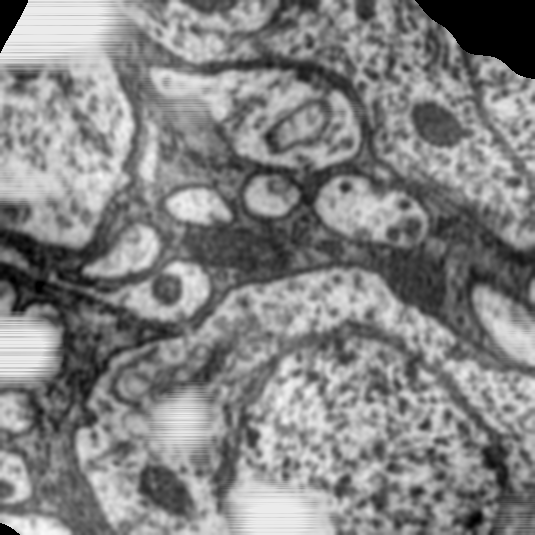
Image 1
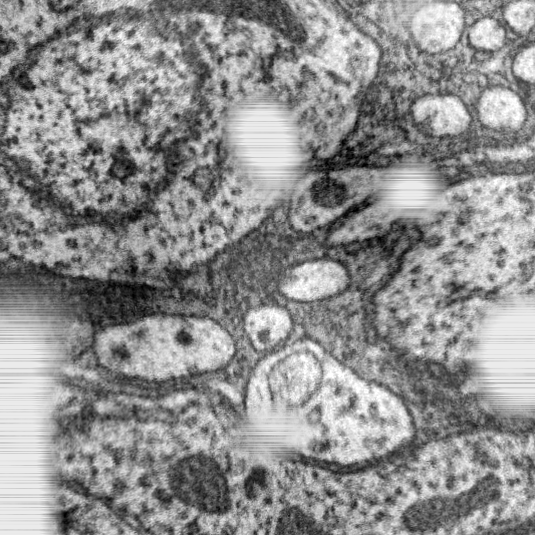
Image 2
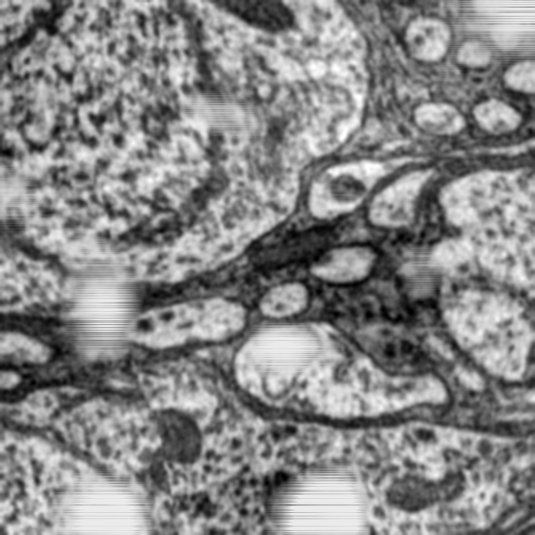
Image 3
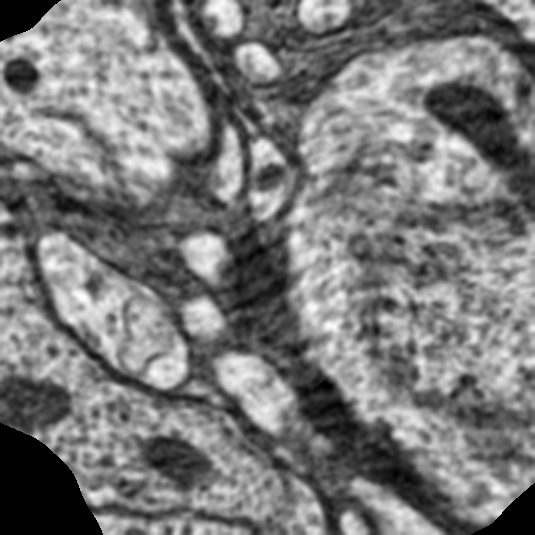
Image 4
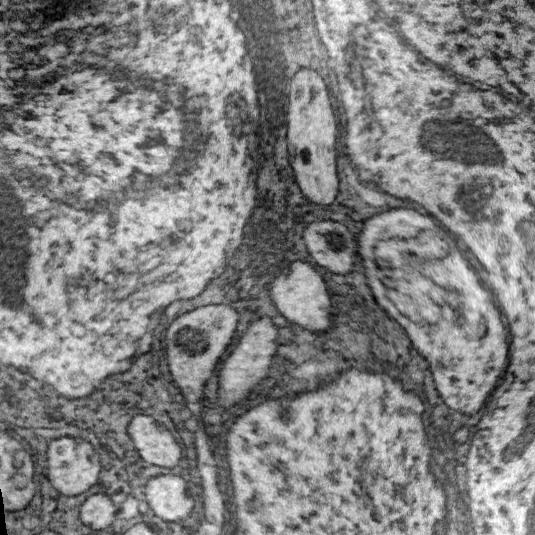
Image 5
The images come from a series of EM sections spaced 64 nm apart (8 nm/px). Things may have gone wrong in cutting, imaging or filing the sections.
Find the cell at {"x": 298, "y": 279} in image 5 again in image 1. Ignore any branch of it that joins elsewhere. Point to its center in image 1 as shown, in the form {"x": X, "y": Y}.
{"x": 201, "y": 205}

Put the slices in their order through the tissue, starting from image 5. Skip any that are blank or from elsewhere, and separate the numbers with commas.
5, 2, 4, 3, 1

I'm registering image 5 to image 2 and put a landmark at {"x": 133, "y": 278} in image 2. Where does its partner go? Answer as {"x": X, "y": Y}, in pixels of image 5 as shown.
{"x": 261, "y": 130}

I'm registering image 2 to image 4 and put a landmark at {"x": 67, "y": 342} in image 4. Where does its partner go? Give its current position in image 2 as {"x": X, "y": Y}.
{"x": 327, "y": 473}

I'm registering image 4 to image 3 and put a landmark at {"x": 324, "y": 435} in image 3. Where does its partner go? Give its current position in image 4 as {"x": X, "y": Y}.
{"x": 61, "y": 338}

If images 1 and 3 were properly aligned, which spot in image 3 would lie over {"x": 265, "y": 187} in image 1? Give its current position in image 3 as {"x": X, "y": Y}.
{"x": 297, "y": 306}

